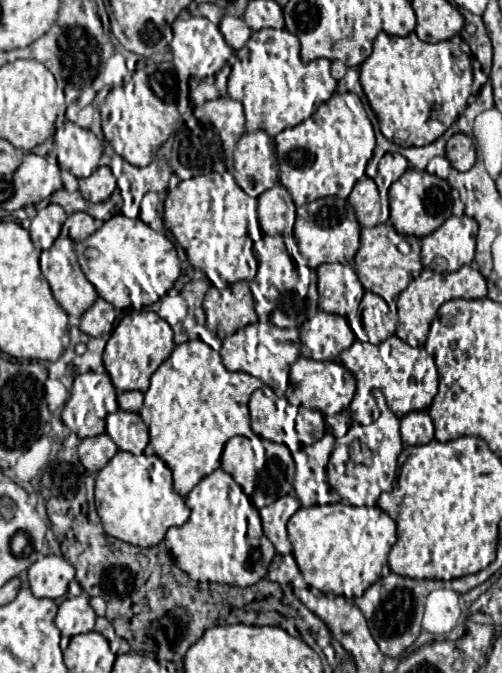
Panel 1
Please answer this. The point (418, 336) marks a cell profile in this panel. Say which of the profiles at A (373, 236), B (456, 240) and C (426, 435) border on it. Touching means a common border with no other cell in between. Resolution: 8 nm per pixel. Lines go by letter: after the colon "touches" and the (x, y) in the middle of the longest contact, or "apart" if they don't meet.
A: touches (407, 286)
B: touches (447, 272)
C: apart

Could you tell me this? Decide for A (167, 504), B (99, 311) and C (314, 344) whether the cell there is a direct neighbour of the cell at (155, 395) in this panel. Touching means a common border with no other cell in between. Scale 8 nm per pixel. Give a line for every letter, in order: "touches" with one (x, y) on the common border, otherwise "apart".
A: touches (169, 470)
B: apart
C: apart

